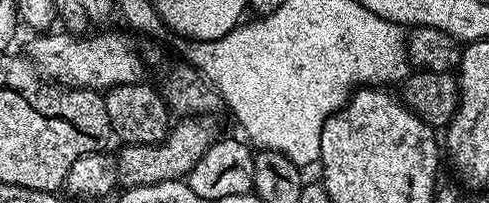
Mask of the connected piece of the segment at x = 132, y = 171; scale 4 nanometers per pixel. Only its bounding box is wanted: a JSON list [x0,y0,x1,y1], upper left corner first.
[116,116,216,187]

